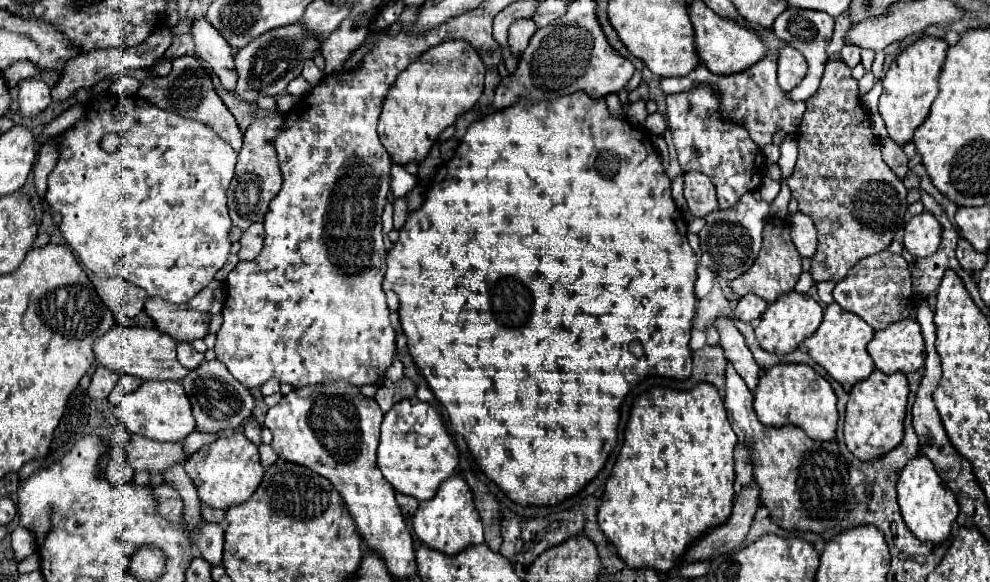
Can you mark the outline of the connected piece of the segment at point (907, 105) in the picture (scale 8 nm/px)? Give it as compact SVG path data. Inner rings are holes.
M922 36L894 58L882 80L884 92L880 96L880 116L888 128L890 138L900 142L900 146L912 140L914 130L924 122L934 98L938 96L936 78L946 58L946 48L946 40L936 36Z

